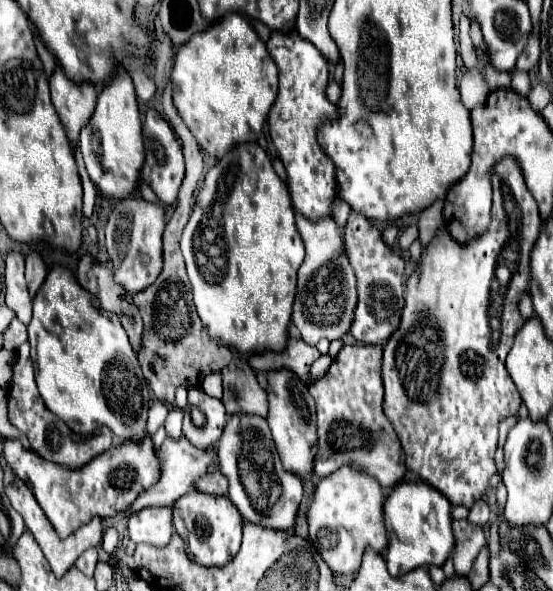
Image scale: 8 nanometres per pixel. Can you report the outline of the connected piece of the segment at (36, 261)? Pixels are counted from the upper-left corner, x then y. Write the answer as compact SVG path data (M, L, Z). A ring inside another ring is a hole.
M29 251L25 255L25 263L27 263L27 271L25 271L25 279L27 279L27 285L29 285L29 293L31 297L39 291L41 283L45 281L45 275L47 275L47 267L41 259L41 255L37 251Z

